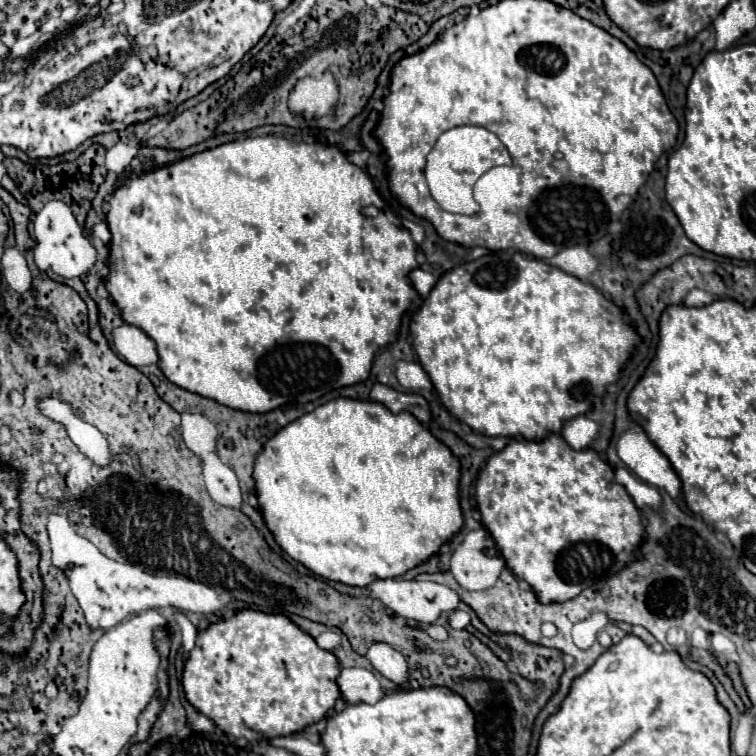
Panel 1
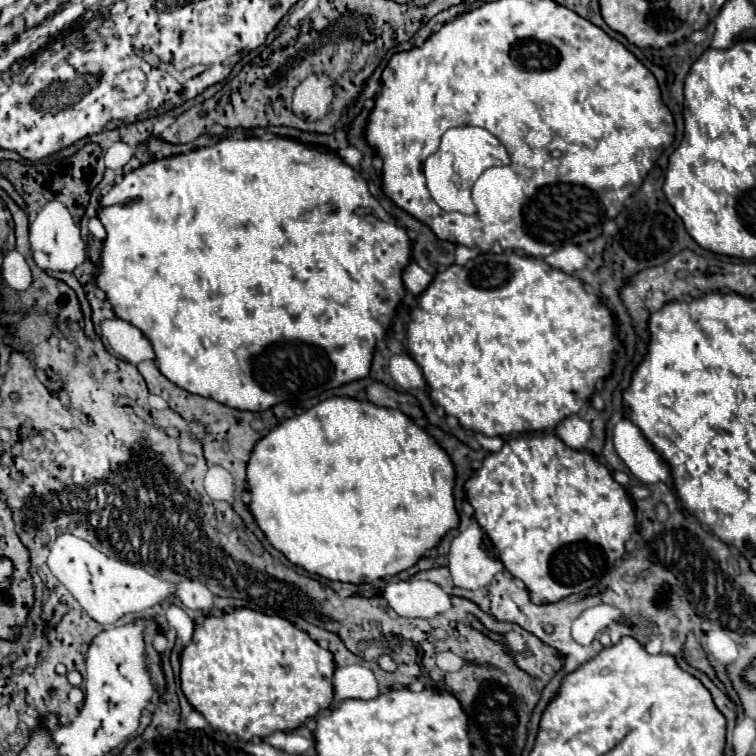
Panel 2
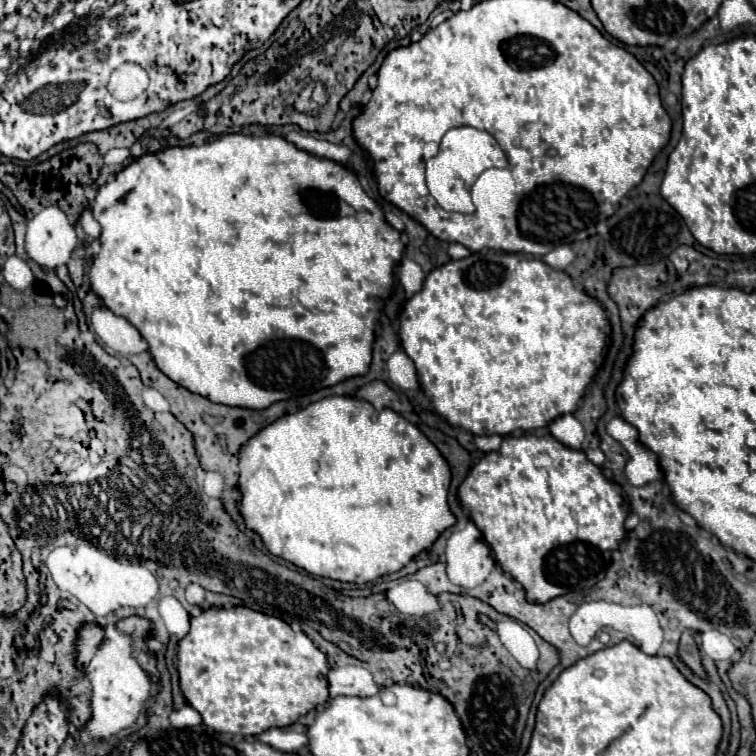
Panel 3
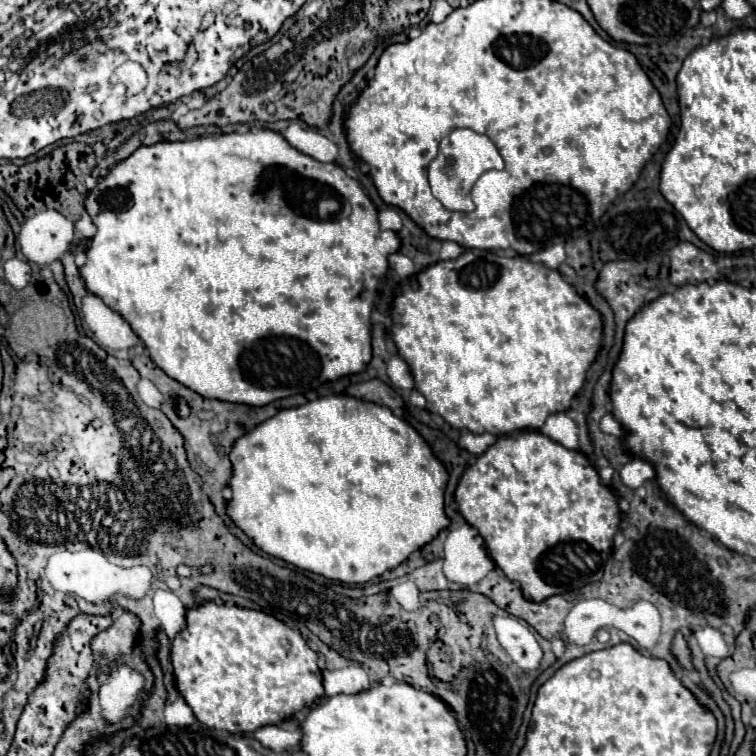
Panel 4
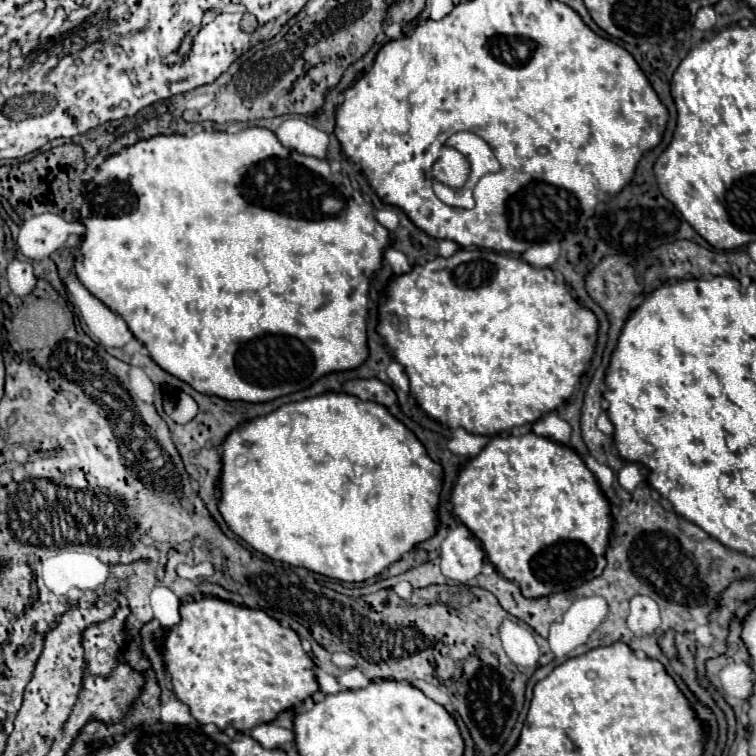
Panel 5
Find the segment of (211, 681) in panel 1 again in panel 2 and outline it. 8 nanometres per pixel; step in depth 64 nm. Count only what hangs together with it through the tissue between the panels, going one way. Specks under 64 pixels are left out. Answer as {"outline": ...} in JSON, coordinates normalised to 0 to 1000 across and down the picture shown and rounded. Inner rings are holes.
{"outline":[[[315,804],[310,810],[294,812],[294,815],[272,815],[267,825],[257,828],[257,839],[254,839],[254,849],[241,860],[238,868],[238,878],[241,878],[241,889],[238,889],[238,899],[241,899],[241,915],[246,921],[246,926],[272,950],[272,955],[283,963],[283,966],[294,966],[302,971],[312,971],[320,979],[333,979],[336,974],[347,976],[354,974],[365,966],[389,966],[397,958],[402,958],[405,950],[413,950],[421,944],[421,939],[434,937],[439,923],[442,923],[442,910],[439,910],[439,892],[442,892],[442,870],[434,860],[423,857],[413,844],[407,844],[405,836],[394,833],[389,825],[384,825],[381,820],[370,817],[370,815],[352,815],[347,810],[336,810],[331,804]]]}

